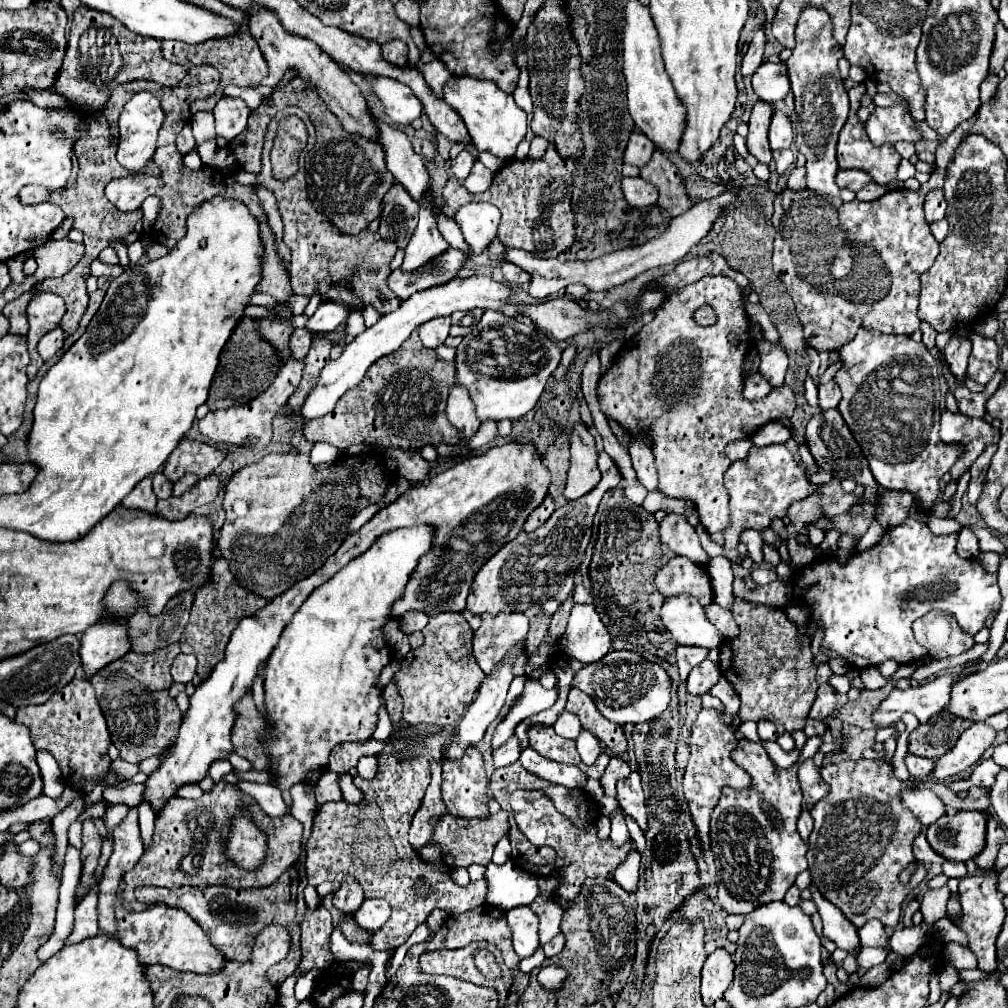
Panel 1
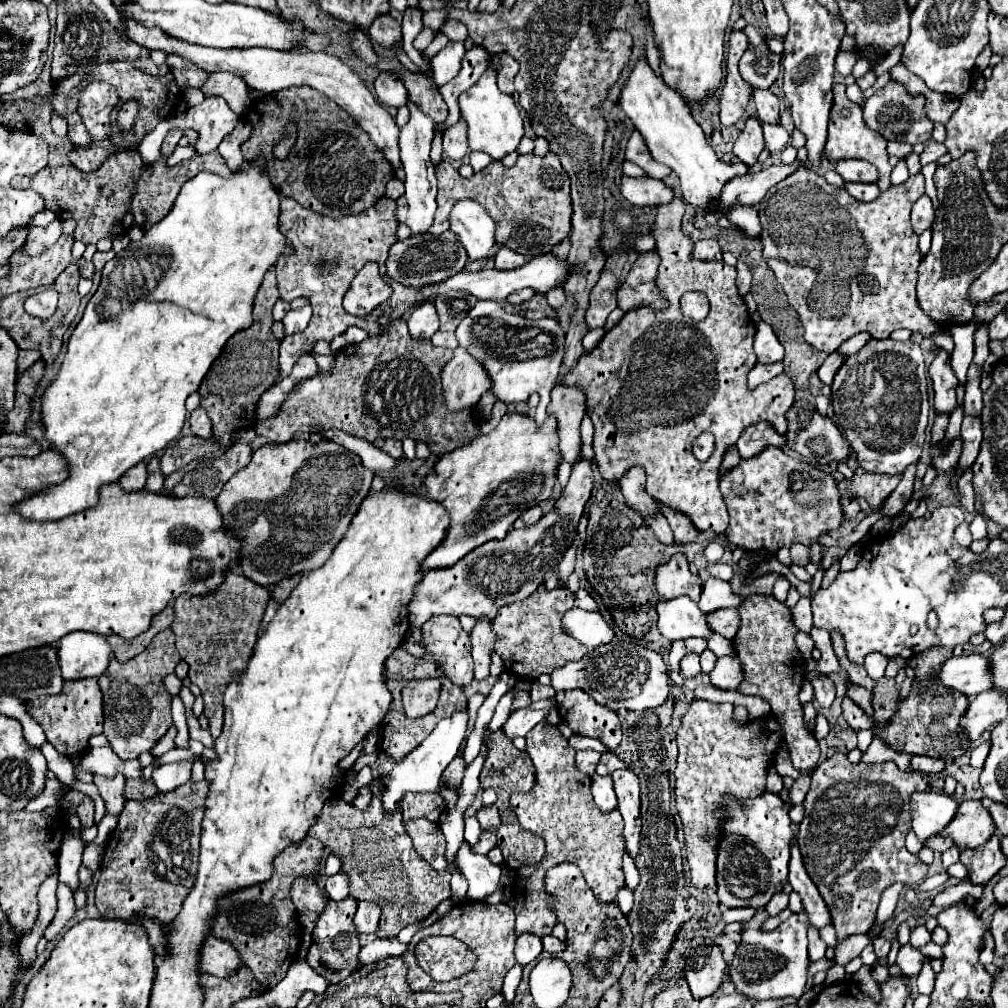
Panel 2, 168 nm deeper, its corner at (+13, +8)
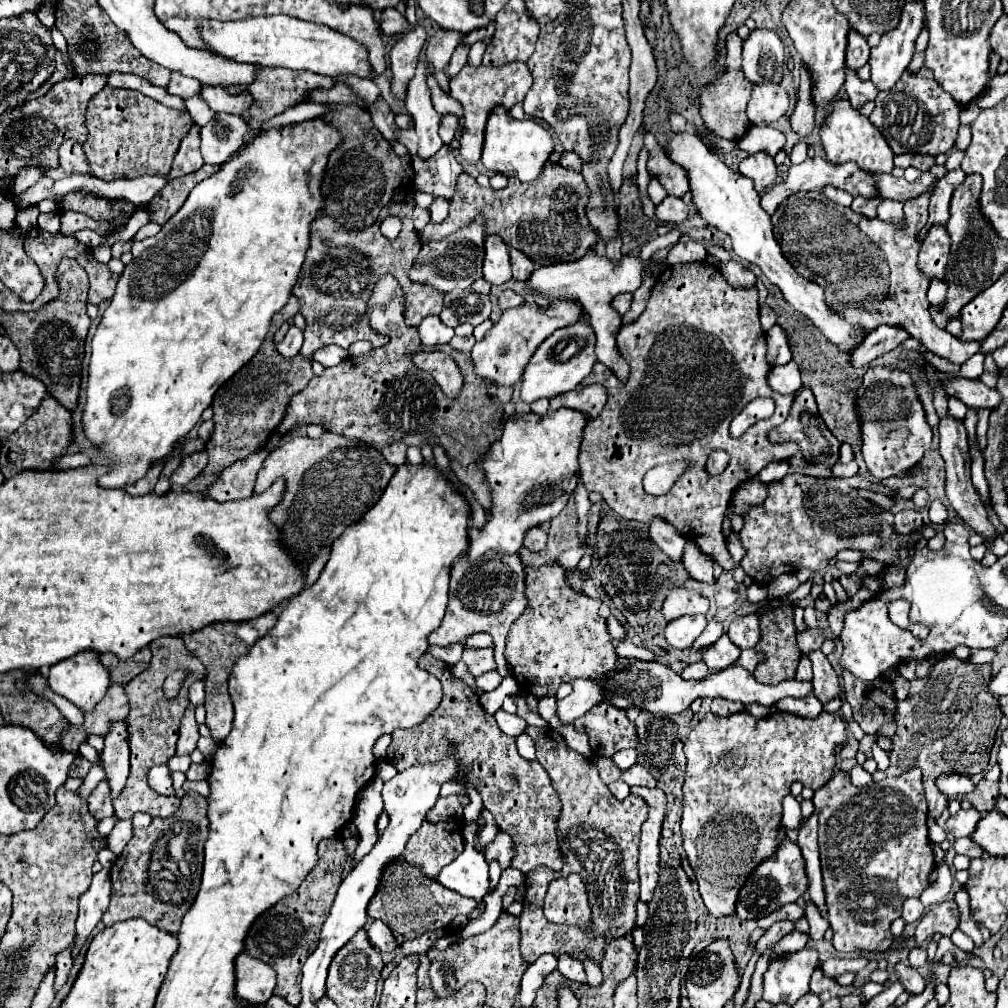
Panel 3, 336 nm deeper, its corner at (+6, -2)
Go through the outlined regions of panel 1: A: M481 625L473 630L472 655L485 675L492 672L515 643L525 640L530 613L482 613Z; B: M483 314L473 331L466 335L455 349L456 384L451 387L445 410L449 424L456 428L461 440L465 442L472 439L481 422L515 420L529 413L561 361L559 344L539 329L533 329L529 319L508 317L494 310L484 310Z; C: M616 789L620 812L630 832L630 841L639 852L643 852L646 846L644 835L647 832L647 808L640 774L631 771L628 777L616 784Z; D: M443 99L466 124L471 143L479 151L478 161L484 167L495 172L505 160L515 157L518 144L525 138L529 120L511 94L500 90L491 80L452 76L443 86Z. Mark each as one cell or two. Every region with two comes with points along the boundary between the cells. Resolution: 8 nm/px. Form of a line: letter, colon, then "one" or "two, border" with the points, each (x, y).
A: one
B: two, border (456, 383), (468, 394), (474, 407), (474, 414), (481, 421)
C: two, border (620, 810), (622, 809), (630, 816), (644, 832)
D: two, border (479, 152), (481, 150), (488, 150), (503, 161)

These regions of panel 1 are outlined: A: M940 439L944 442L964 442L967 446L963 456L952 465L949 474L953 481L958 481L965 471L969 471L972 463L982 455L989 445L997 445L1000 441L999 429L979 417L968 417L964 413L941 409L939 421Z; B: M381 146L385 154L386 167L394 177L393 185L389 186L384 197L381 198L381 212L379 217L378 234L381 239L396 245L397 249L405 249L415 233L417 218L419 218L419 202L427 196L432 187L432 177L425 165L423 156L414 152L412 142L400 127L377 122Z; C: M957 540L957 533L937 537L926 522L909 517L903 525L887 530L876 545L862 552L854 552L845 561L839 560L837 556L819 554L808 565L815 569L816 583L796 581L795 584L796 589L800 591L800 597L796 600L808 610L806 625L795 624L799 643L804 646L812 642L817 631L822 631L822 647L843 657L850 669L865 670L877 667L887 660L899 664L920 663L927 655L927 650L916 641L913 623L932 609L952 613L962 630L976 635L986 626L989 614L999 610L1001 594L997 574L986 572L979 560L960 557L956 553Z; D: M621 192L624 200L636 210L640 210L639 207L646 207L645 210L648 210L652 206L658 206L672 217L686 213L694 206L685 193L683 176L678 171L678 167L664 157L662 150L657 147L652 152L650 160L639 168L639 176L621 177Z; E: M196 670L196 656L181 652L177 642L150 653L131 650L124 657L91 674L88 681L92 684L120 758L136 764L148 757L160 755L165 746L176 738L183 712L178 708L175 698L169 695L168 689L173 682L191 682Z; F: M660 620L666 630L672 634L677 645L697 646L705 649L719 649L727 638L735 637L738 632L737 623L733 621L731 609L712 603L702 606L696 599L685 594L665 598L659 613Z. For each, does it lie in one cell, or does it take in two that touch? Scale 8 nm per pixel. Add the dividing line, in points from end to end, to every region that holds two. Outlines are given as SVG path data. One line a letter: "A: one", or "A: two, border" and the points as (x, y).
A: one
B: two, border (395, 180), (403, 186), (413, 200), (418, 202)
C: one
D: two, border (639, 176), (651, 182), (657, 188), (657, 205)
E: two, border (180, 651), (174, 657), (169, 668), (173, 681)
F: two, border (704, 606), (703, 611), (707, 620), (726, 638)

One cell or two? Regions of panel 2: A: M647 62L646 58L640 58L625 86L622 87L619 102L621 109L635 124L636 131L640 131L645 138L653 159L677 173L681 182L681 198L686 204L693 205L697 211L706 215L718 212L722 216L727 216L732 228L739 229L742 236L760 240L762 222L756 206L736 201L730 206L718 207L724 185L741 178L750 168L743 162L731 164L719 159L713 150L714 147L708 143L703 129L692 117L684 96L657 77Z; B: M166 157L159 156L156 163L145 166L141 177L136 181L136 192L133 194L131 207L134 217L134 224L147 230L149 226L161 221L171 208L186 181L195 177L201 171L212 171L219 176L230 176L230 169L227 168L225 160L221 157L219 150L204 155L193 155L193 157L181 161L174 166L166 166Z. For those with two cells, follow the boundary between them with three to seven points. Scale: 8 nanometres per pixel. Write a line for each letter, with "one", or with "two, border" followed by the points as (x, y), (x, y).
A: one
B: one

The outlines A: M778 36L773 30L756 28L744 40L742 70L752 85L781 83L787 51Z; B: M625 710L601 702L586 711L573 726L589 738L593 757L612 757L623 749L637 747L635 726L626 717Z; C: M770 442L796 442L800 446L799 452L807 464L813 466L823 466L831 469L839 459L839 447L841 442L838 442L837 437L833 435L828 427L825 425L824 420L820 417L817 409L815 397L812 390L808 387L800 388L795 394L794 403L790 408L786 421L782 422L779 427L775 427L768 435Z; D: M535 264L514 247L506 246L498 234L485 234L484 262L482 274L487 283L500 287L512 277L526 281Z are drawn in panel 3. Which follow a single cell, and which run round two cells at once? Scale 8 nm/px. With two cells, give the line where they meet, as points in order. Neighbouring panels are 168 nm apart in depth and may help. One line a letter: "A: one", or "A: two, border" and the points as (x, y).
A: one
B: one
C: one
D: two, border (508, 246), (510, 261), (512, 276)

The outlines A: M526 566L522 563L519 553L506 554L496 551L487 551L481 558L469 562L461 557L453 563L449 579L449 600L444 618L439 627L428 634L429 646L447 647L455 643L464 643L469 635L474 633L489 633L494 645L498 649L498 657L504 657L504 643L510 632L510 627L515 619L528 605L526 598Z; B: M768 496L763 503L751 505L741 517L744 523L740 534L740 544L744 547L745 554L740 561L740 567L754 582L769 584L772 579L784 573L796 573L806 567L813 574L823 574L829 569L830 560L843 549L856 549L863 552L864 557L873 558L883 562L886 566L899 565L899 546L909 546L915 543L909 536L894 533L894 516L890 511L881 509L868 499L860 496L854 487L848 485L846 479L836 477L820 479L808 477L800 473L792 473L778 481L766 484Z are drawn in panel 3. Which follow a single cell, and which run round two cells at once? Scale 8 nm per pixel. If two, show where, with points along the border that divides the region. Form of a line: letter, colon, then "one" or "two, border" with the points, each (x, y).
A: one
B: one

